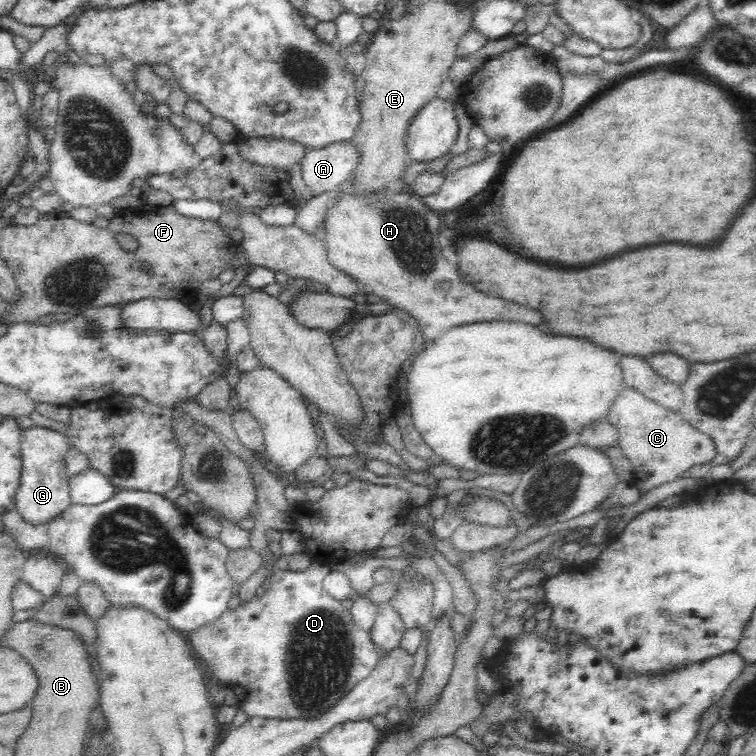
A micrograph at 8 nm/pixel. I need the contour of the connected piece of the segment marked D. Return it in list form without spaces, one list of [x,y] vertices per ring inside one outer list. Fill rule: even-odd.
[[[307,561],[303,565],[295,566],[290,570],[279,570],[275,568],[273,573],[267,576],[267,590],[264,594],[254,596],[252,600],[238,604],[236,608],[223,610],[222,614],[219,614],[218,618],[214,618],[212,622],[206,622],[204,626],[198,626],[196,630],[190,631],[188,644],[197,659],[199,659],[199,663],[203,665],[208,675],[214,676],[216,680],[220,680],[220,682],[224,682],[231,687],[232,691],[236,694],[237,706],[240,707],[240,710],[246,712],[247,718],[264,717],[283,719],[312,718],[313,716],[318,716],[318,714],[323,713],[330,706],[334,706],[334,704],[342,700],[342,696],[346,694],[347,690],[352,690],[358,681],[366,678],[378,666],[381,658],[376,652],[370,634],[362,631],[353,622],[350,609],[348,609],[348,603],[335,600],[326,592],[323,586],[323,581],[331,570],[329,565],[315,563],[314,561]]]

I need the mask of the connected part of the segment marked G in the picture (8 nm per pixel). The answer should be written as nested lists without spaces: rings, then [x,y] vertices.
[[[36,425],[21,429],[22,476],[15,496],[15,508],[28,523],[48,522],[71,503],[65,465],[65,454],[70,445],[58,430]]]

